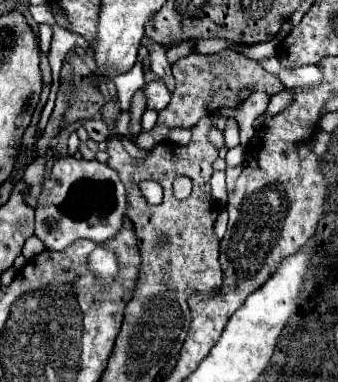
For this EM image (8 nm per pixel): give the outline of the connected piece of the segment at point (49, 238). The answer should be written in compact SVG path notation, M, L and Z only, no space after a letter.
M65 155L55 161L49 179L39 195L35 209L35 235L47 245L47 249L63 251L77 239L91 239L105 243L113 239L123 227L127 215L127 191L119 175L97 159L85 161Z

